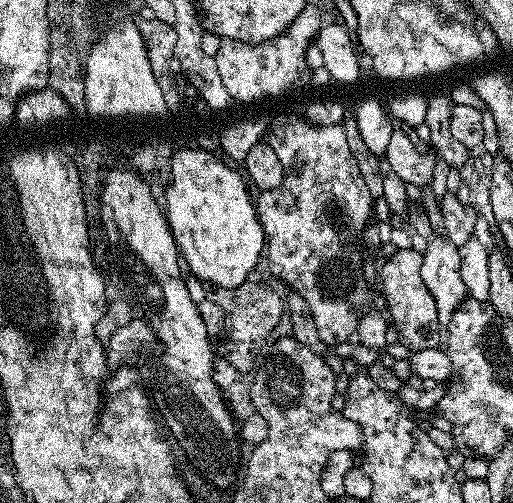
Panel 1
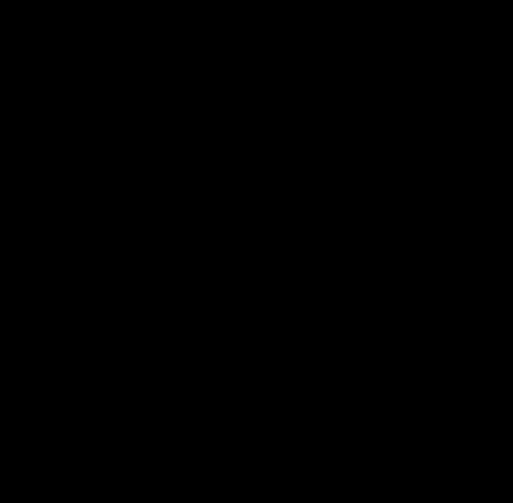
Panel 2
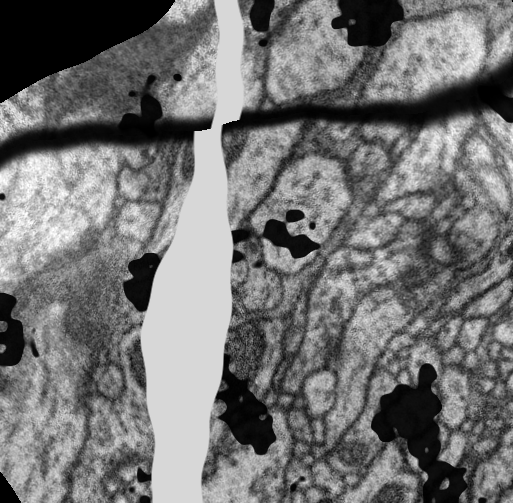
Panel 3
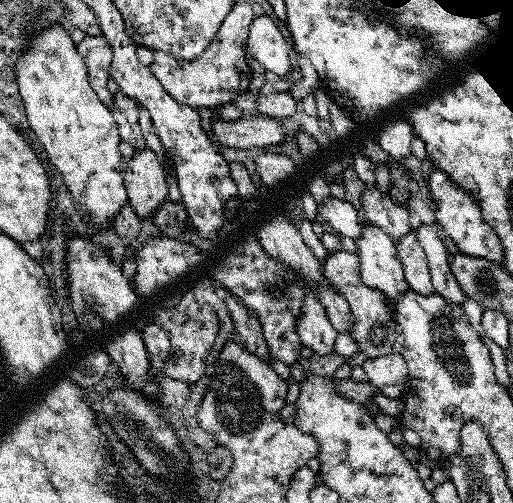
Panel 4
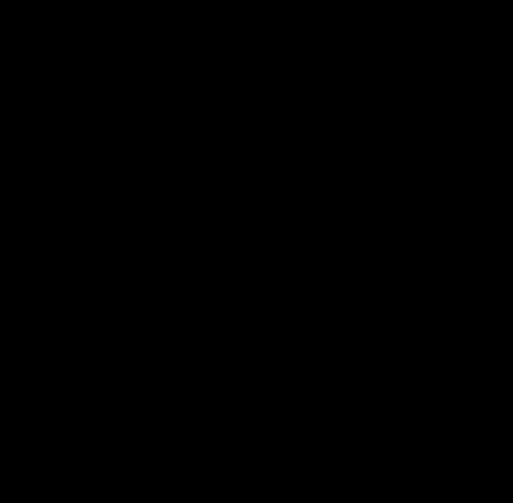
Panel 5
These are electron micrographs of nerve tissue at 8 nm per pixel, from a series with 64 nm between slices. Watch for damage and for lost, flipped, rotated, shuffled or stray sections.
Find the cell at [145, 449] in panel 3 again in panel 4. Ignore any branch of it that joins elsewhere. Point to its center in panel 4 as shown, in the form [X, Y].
[242, 411]

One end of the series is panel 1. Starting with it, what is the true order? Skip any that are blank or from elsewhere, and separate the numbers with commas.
1, 4, 3

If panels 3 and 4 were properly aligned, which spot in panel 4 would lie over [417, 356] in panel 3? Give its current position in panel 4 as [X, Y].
[320, 209]

